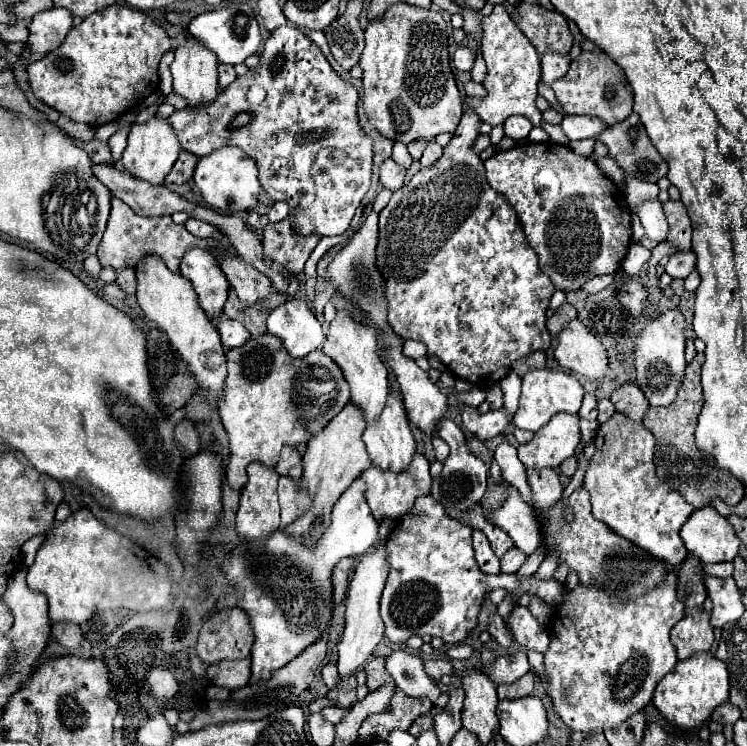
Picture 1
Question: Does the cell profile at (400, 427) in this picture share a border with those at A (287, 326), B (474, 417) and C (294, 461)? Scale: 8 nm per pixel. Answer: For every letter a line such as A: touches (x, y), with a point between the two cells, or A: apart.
A: apart
B: apart
C: apart

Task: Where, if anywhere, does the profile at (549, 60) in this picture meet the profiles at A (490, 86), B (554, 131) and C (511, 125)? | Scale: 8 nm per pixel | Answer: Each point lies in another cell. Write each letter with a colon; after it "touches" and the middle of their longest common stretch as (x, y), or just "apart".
A: touches (540, 68)
B: apart
C: apart

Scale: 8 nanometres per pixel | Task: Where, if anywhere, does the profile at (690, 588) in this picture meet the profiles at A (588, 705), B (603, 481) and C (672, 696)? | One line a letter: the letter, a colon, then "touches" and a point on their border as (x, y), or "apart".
A: touches (676, 592)
B: touches (682, 562)
C: apart

